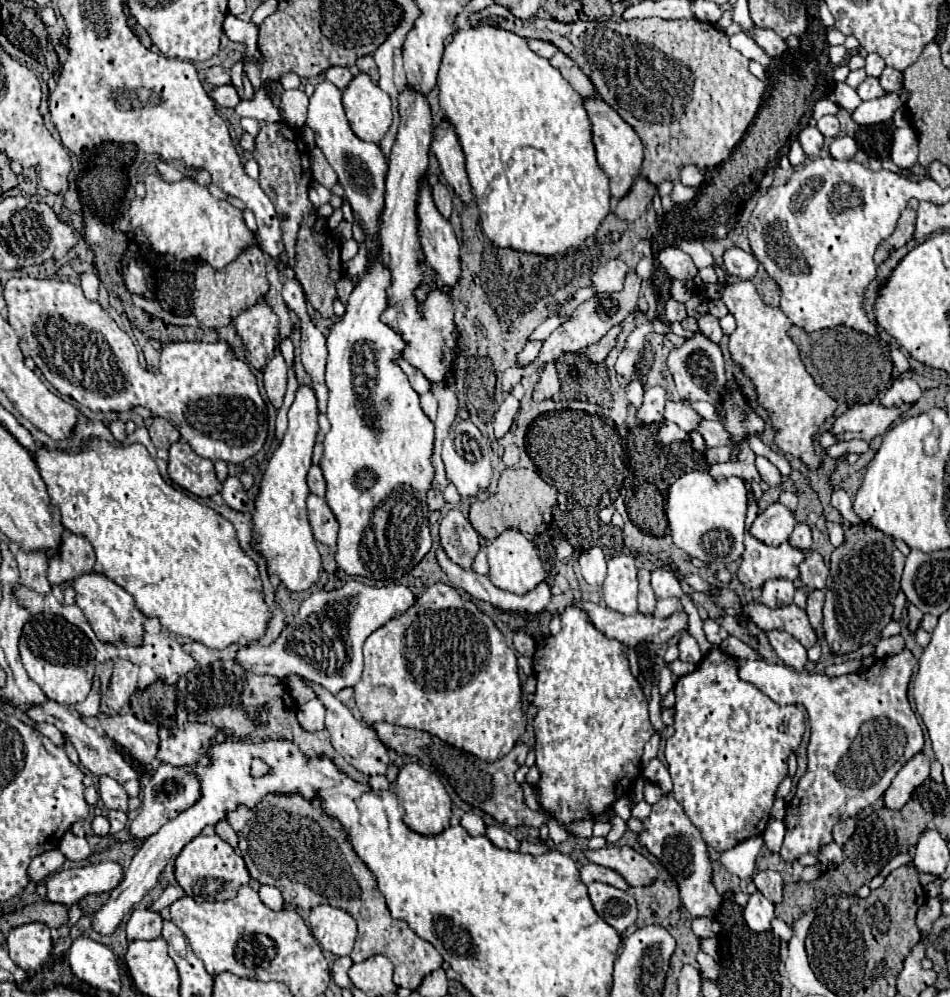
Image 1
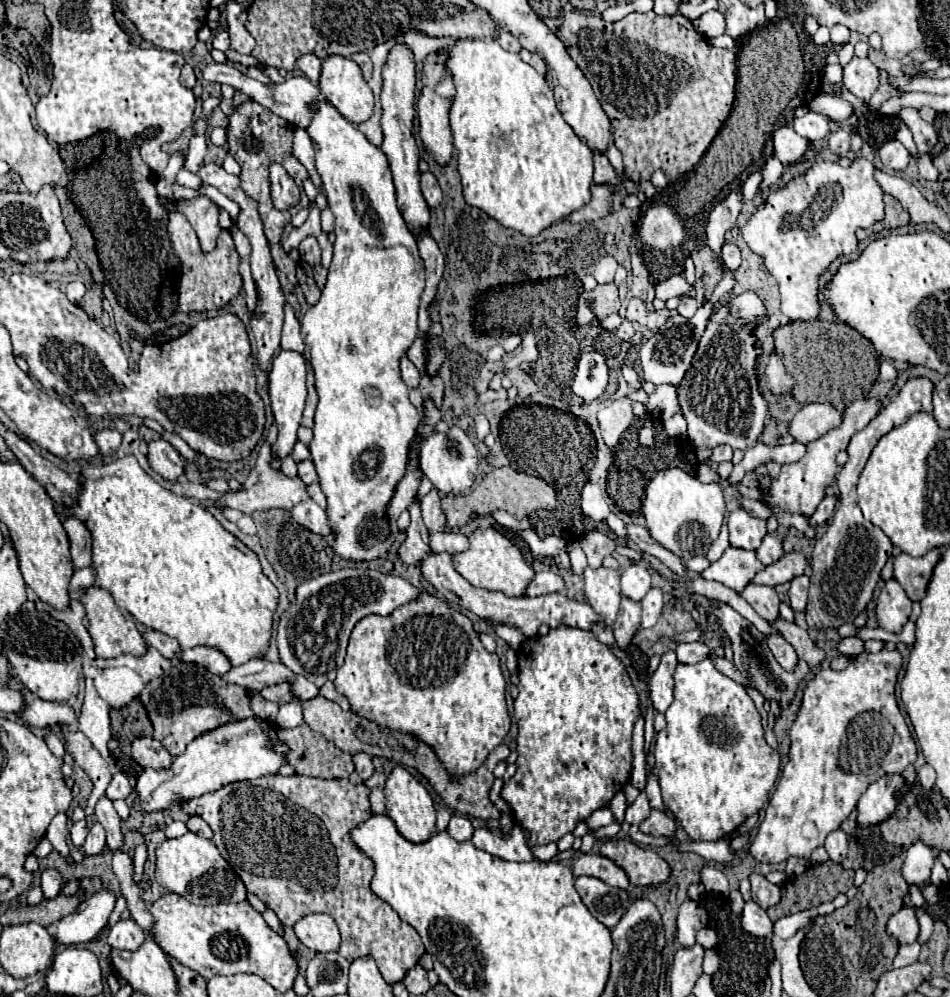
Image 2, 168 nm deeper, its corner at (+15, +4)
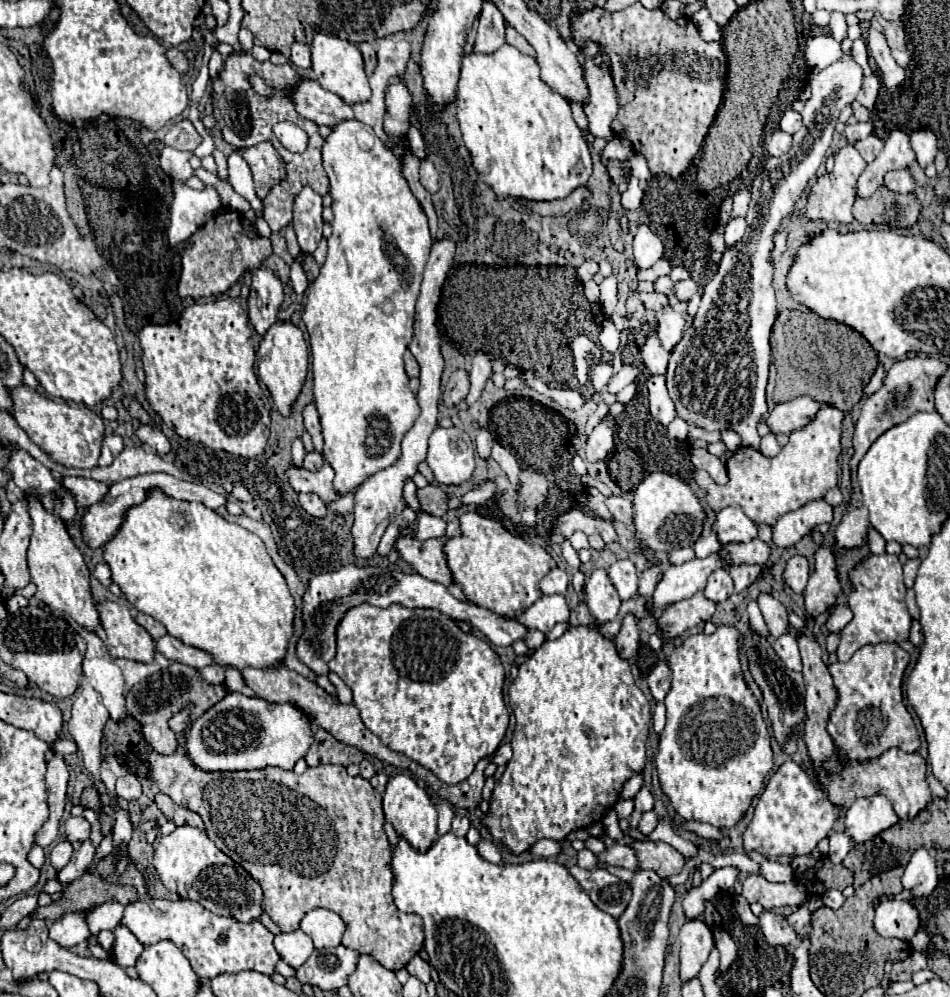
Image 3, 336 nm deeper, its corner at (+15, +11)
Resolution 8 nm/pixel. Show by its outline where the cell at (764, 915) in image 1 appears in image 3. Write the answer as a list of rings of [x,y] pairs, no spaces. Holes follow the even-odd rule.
[[[764,912],[760,914],[760,930],[766,938],[766,942],[770,946],[800,946],[802,936],[788,924],[788,920],[780,914],[772,914],[772,912]]]

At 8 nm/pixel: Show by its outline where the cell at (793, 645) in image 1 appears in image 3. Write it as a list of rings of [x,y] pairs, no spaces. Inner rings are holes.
[[[784,634],[778,640],[774,640],[774,650],[780,656],[780,660],[790,668],[800,672],[802,670],[802,662],[800,662],[800,652],[798,652],[798,642],[796,636],[792,634]]]

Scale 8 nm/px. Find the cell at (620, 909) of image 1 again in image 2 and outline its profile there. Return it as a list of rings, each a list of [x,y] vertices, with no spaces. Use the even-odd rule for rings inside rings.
[[[576,877],[576,891],[588,911],[612,929],[628,909],[628,893],[618,887],[610,887],[596,877]]]

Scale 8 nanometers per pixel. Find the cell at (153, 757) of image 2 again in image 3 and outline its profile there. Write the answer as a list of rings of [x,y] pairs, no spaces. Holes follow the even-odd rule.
[[[150,752],[148,756],[150,762],[150,778],[158,784],[160,792],[170,796],[176,804],[194,810],[196,814],[200,814],[200,818],[206,824],[206,834],[208,838],[226,854],[230,856],[234,862],[238,862],[246,872],[252,874],[252,878],[262,886],[264,890],[264,912],[280,926],[280,930],[284,932],[284,928],[292,928],[296,930],[300,926],[300,920],[306,912],[314,910],[314,908],[328,908],[334,910],[346,924],[346,932],[342,938],[342,944],[346,948],[356,950],[358,954],[370,954],[374,956],[384,968],[388,970],[400,970],[404,968],[412,956],[416,956],[422,948],[424,942],[424,926],[420,916],[416,914],[406,914],[400,912],[392,900],[392,868],[388,868],[388,864],[392,864],[392,848],[390,842],[386,838],[384,832],[384,812],[380,808],[380,798],[382,794],[378,790],[374,790],[370,786],[368,780],[364,780],[362,776],[354,776],[348,778],[348,772],[344,766],[318,766],[318,768],[308,768],[302,776],[294,774],[292,770],[282,770],[282,768],[264,768],[264,770],[248,770],[248,772],[204,772],[202,768],[196,768],[192,764],[192,760],[188,760],[186,754],[178,752],[178,756],[160,756],[156,752]]]

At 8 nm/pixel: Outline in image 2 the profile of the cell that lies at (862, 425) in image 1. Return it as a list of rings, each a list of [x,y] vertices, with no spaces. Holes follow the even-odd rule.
[[[810,403],[804,405],[790,423],[788,433],[800,443],[812,443],[826,435],[832,427],[838,427],[842,419],[842,411],[832,405]]]

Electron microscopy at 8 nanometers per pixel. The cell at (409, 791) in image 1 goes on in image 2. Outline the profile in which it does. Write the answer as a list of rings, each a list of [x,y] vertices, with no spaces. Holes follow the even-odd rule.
[[[400,765],[394,767],[394,771],[386,779],[384,795],[386,795],[386,811],[388,811],[390,819],[396,823],[396,829],[400,831],[402,837],[406,837],[412,843],[422,843],[434,835],[434,831],[436,831],[434,801],[432,801],[430,793],[426,791],[426,787],[412,773],[408,773]]]

